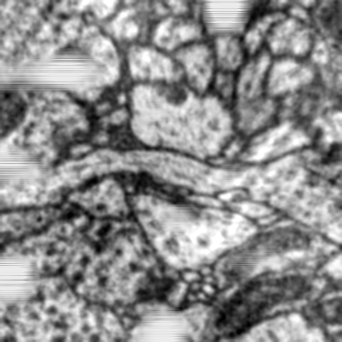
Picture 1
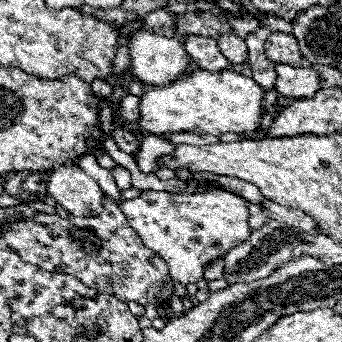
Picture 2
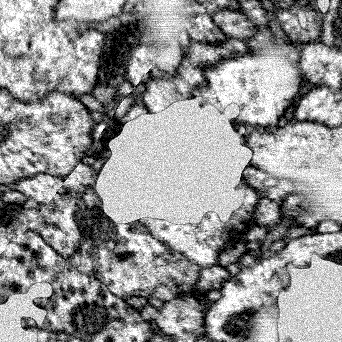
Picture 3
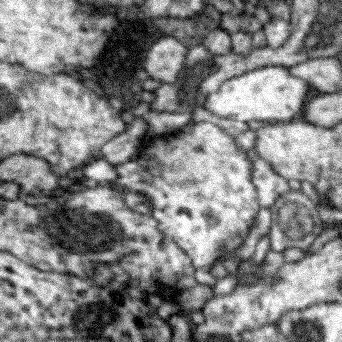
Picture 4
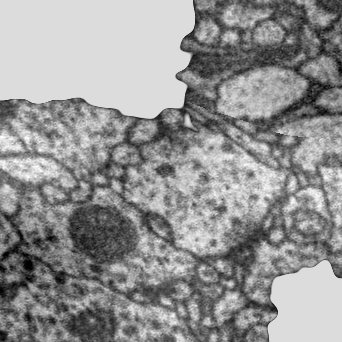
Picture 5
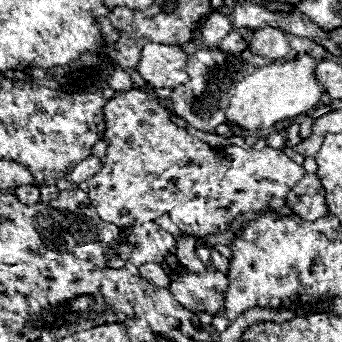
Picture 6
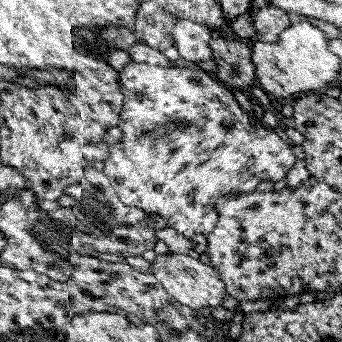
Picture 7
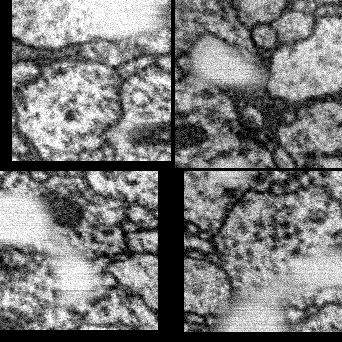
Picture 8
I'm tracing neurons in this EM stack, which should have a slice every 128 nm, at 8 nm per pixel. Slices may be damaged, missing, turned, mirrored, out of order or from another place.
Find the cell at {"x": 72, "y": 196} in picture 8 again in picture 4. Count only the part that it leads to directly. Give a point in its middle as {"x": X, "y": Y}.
{"x": 103, "y": 241}

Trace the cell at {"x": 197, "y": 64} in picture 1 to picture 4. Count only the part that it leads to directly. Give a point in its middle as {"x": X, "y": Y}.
{"x": 218, "y": 42}

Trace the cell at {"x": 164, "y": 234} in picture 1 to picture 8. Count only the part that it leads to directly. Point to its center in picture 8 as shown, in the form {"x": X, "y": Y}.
{"x": 186, "y": 156}

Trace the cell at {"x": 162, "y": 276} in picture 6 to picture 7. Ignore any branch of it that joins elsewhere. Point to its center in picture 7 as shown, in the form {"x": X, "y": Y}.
{"x": 140, "y": 264}

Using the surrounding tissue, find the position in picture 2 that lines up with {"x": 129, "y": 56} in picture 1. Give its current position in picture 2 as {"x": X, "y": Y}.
{"x": 125, "y": 46}

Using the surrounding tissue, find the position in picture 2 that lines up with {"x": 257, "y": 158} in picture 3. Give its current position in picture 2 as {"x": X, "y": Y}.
{"x": 245, "y": 165}

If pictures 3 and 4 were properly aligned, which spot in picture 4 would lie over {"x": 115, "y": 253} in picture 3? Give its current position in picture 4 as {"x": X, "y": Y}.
{"x": 121, "y": 256}

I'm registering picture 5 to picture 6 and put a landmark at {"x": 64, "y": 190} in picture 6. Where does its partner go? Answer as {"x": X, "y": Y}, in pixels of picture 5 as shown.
{"x": 94, "y": 183}

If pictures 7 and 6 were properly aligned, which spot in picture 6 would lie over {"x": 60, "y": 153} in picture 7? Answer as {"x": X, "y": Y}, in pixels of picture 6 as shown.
{"x": 47, "y": 142}

